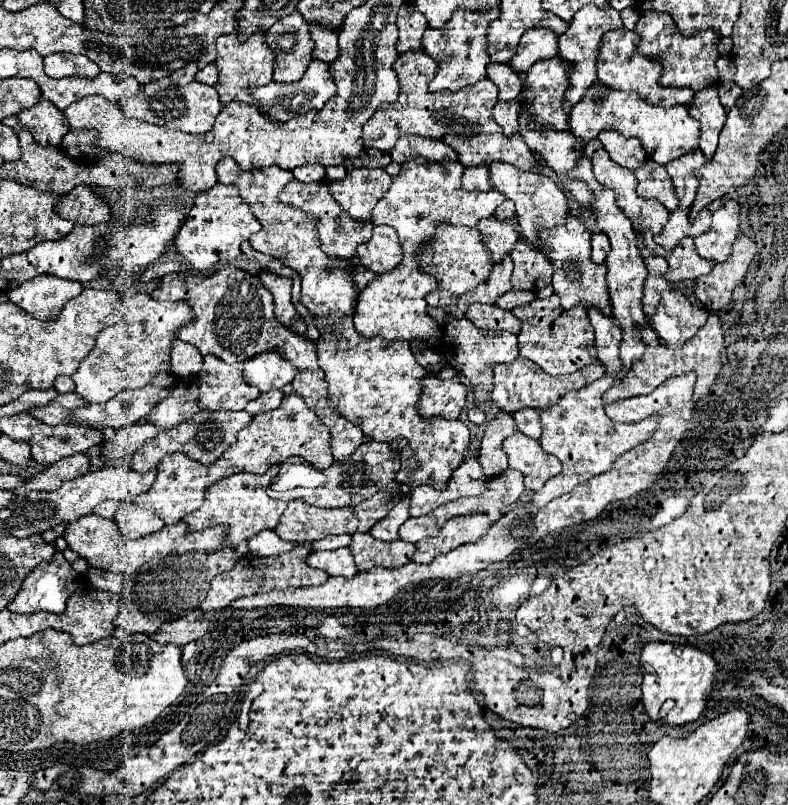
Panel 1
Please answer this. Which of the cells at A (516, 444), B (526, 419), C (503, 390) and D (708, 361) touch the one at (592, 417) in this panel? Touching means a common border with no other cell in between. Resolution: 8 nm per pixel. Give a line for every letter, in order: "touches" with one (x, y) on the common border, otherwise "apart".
A: touches (556, 458)
B: touches (540, 425)
C: touches (571, 390)
D: touches (607, 390)

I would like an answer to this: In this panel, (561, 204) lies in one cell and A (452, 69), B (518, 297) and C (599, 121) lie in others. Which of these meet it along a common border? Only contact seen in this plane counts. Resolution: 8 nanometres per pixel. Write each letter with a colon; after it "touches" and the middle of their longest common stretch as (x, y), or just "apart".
A: apart
B: apart
C: apart

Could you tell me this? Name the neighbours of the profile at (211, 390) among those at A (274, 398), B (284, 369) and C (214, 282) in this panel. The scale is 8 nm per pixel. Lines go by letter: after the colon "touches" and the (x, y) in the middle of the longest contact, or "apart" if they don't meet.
A: touches (252, 400)
B: touches (247, 382)
C: touches (222, 359)

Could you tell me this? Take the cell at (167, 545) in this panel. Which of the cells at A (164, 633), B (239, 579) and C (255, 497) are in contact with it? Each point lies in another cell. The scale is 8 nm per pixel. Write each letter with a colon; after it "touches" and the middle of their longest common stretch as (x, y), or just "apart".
A: apart
B: apart
C: touches (208, 528)

